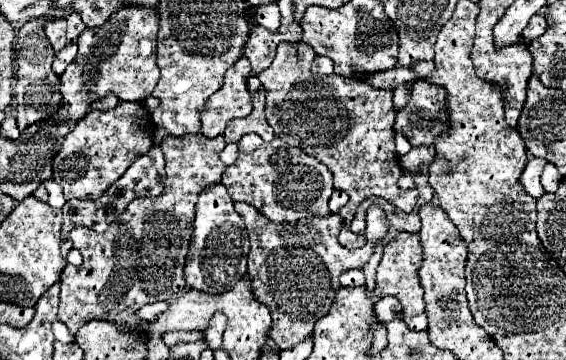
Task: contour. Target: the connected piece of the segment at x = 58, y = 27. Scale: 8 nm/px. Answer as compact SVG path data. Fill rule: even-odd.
M51 19L45 23L43 29L45 29L55 53L61 51L65 47L65 19Z

